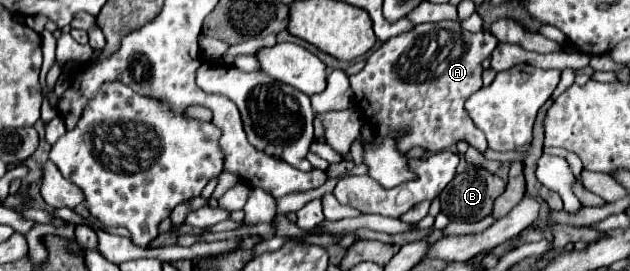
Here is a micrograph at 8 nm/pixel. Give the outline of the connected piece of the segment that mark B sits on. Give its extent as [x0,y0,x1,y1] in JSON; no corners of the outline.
[439,160,507,222]

